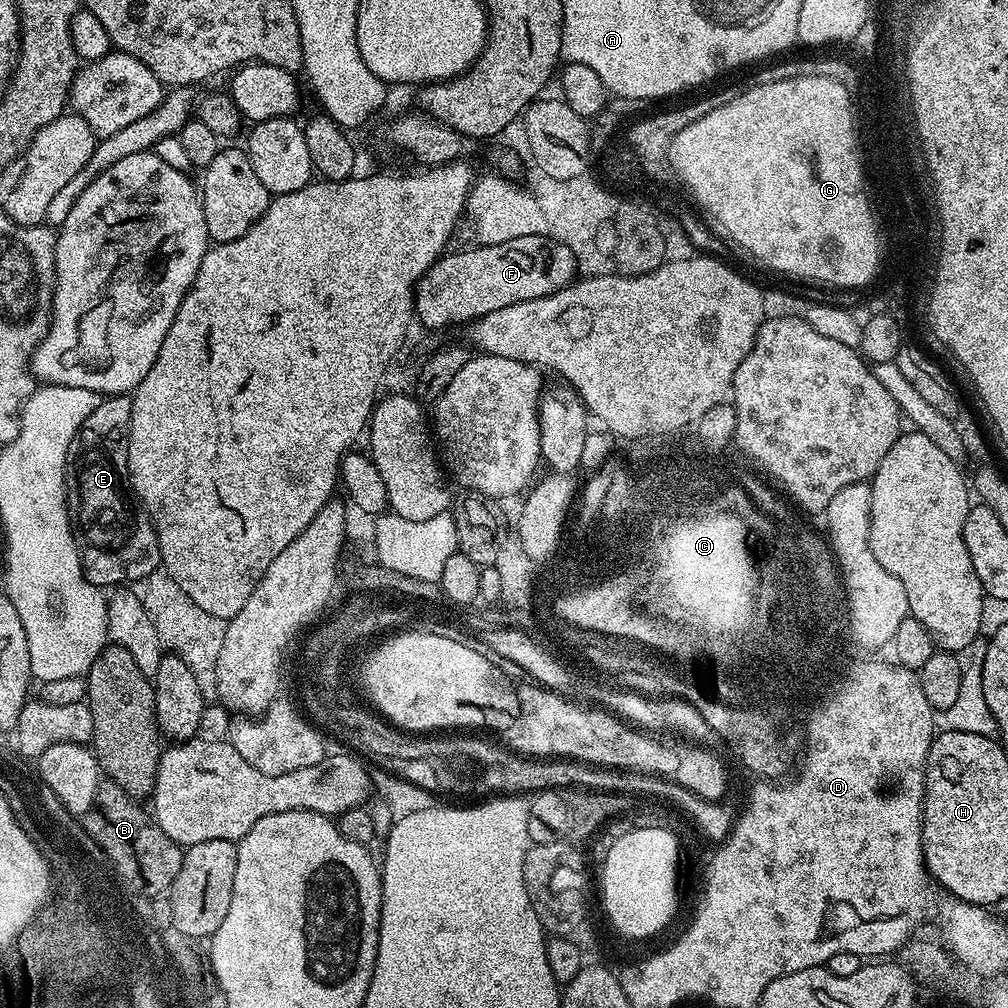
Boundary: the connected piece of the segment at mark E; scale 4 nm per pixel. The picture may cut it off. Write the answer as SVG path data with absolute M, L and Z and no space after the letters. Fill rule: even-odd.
M131 395L109 396L101 399L98 410L82 422L76 440L70 446L70 483L67 485L68 518L80 543L80 561L84 576L97 588L108 590L111 584L123 580L138 582L161 567L160 547L156 529L148 519L128 478L128 427L132 417Z

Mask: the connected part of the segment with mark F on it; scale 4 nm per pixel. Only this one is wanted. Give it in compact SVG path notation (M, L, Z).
M548 234L475 247L465 252L449 251L426 270L414 289L414 316L417 321L421 320L428 328L467 325L480 316L502 310L502 306L514 306L530 298L554 294L578 276L575 254L562 241Z

